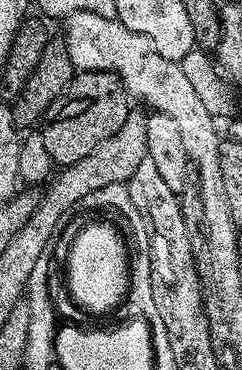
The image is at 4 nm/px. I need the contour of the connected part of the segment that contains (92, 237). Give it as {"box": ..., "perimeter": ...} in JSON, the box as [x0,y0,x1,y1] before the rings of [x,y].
{"box":[63,207,129,315],"perimeter":[[[106,207],[99,215],[105,221],[93,221],[86,229],[78,228],[69,252],[63,257],[65,284],[74,303],[85,315],[97,315],[102,310],[112,314],[129,289],[129,253],[125,250],[124,237],[129,231],[127,222],[115,210]]]}

